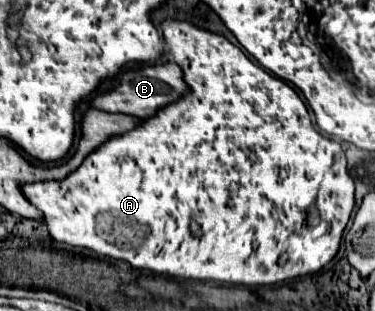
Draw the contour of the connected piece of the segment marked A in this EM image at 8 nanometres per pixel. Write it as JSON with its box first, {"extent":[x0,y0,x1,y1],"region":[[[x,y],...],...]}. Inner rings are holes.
{"extent":[20,19,354,287],"region":[[[174,19],[162,21],[162,33],[164,33],[164,45],[166,45],[164,53],[168,61],[174,61],[182,69],[182,77],[190,89],[184,95],[184,101],[176,101],[166,107],[160,107],[156,115],[140,119],[140,123],[132,131],[110,137],[106,145],[92,151],[82,161],[82,165],[70,175],[66,175],[62,181],[40,181],[40,183],[22,185],[20,187],[22,195],[34,207],[38,207],[38,211],[42,213],[42,221],[54,241],[66,243],[72,247],[92,249],[101,257],[128,261],[134,269],[148,269],[148,271],[172,275],[172,277],[186,277],[186,279],[198,279],[198,281],[214,281],[221,285],[246,287],[275,285],[283,282],[284,279],[294,279],[300,275],[320,271],[324,265],[328,265],[336,257],[340,243],[342,243],[344,229],[354,209],[354,181],[348,175],[348,163],[346,163],[346,155],[340,143],[330,137],[324,137],[322,133],[314,129],[304,101],[288,83],[280,81],[278,77],[272,77],[268,71],[252,63],[224,35],[196,27],[186,21],[174,21]],[[310,205],[316,205],[318,215],[320,215],[320,223],[316,227],[308,227]]]}

